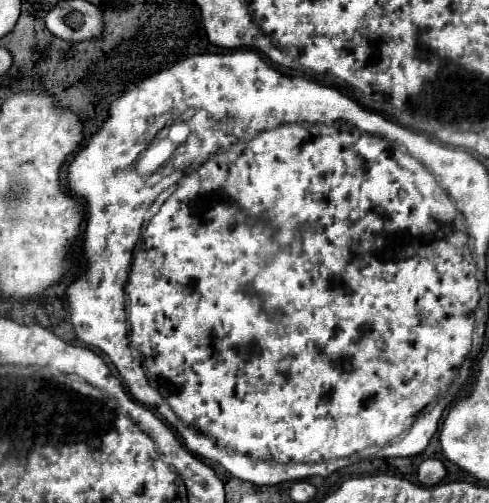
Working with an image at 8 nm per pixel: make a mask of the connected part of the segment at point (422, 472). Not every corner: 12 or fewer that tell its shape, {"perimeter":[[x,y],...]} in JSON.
{"perimeter":[[439,459],[419,465],[419,483],[431,487],[441,483],[447,469]]}

